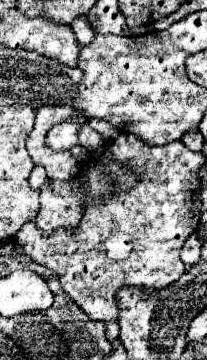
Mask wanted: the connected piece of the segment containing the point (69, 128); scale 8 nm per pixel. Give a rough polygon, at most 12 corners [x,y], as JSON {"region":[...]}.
{"region":[[81,118],[67,120],[47,132],[51,150],[69,150],[77,144]]}

